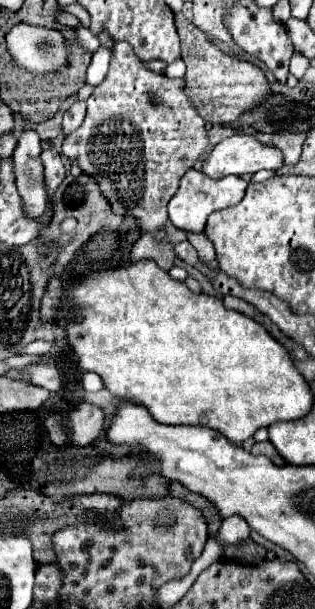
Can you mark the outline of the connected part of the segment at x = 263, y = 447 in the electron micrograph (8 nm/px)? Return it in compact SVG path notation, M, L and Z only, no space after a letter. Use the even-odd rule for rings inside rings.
M265 440L265 442L257 442L253 448L251 448L251 454L265 454L265 456L269 456L269 458L273 458L273 460L279 460L279 456L277 456L277 450L275 450L275 446L269 442L269 440Z

